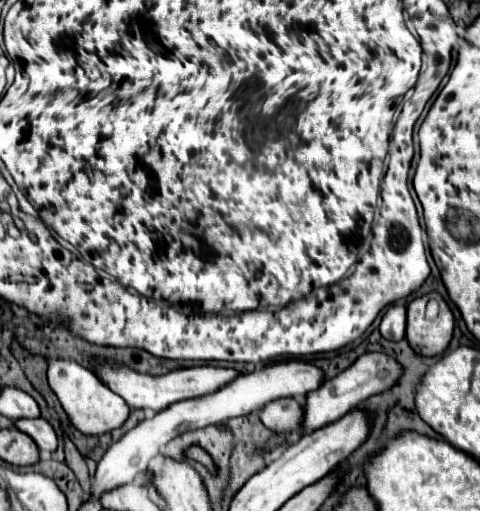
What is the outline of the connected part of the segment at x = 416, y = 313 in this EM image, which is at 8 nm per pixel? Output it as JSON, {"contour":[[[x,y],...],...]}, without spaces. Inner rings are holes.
{"contour":[[[430,293],[410,301],[408,305],[408,323],[406,323],[406,339],[410,347],[418,355],[440,355],[448,349],[454,331],[454,315],[446,301],[438,293]],[[428,299],[436,299],[440,305],[440,313],[436,319],[428,321],[424,317],[424,307]]]}

